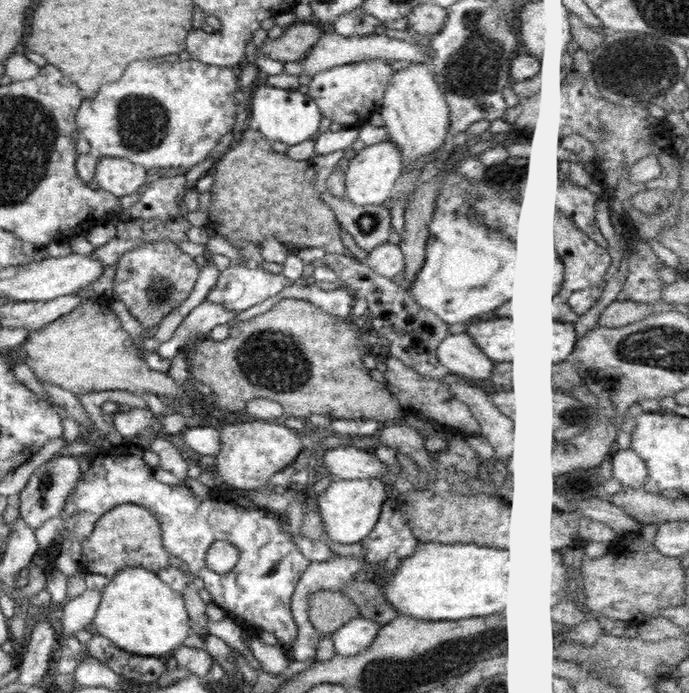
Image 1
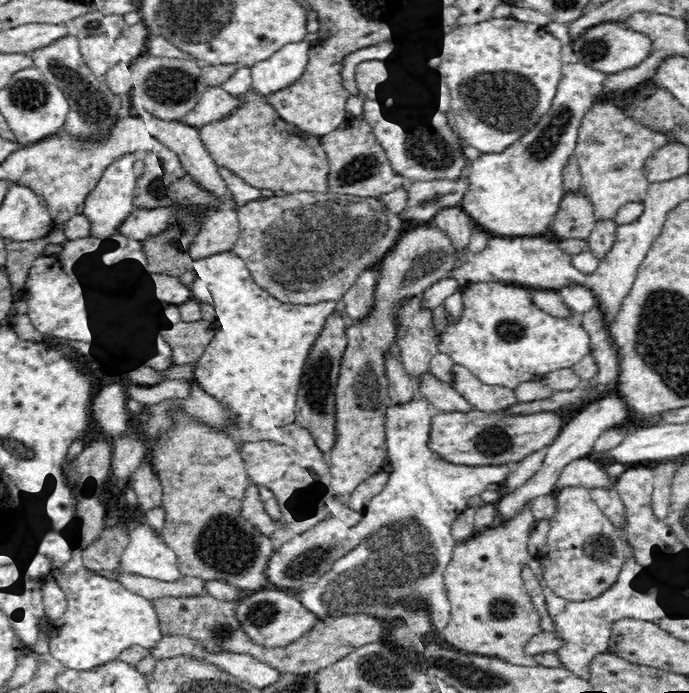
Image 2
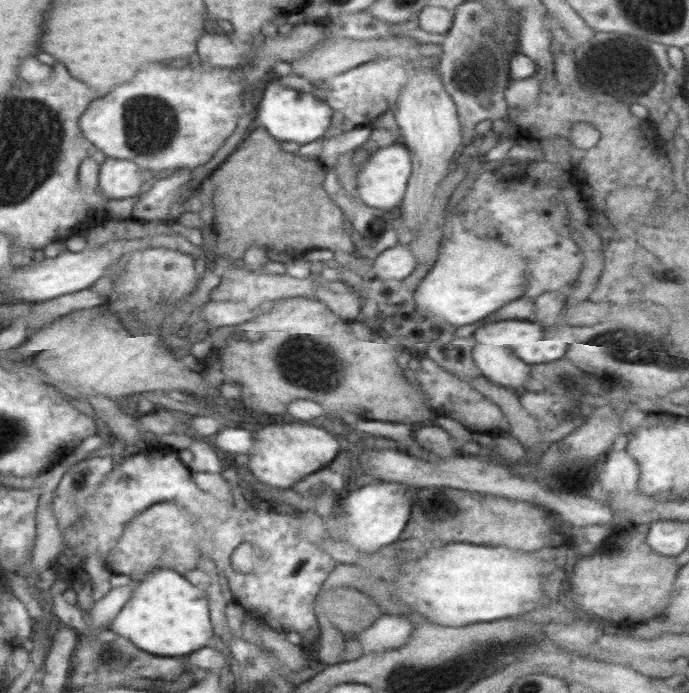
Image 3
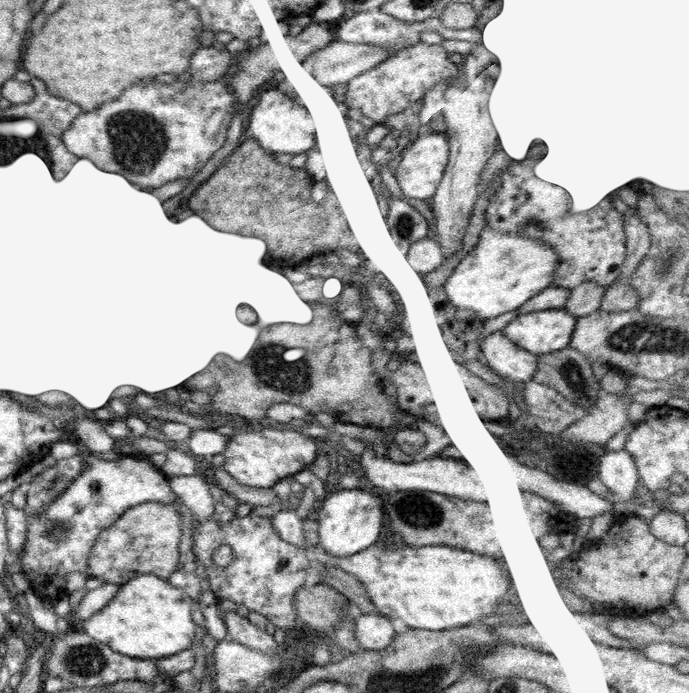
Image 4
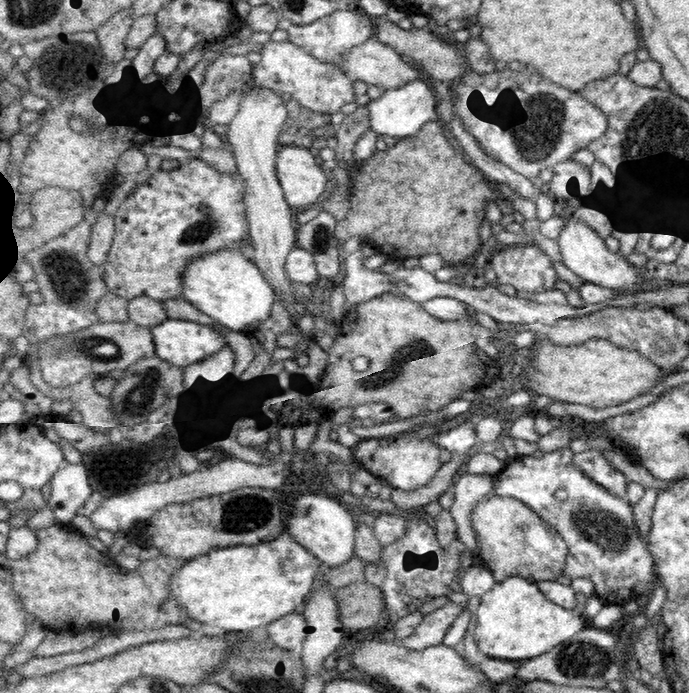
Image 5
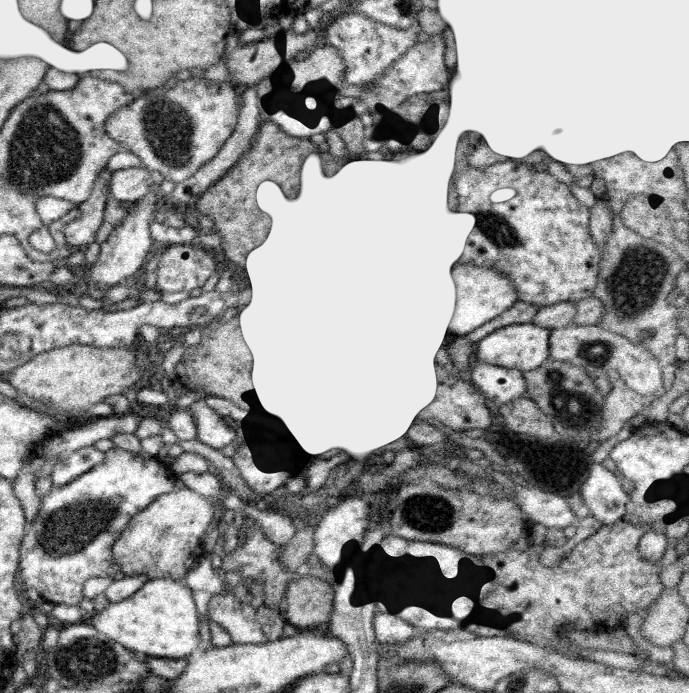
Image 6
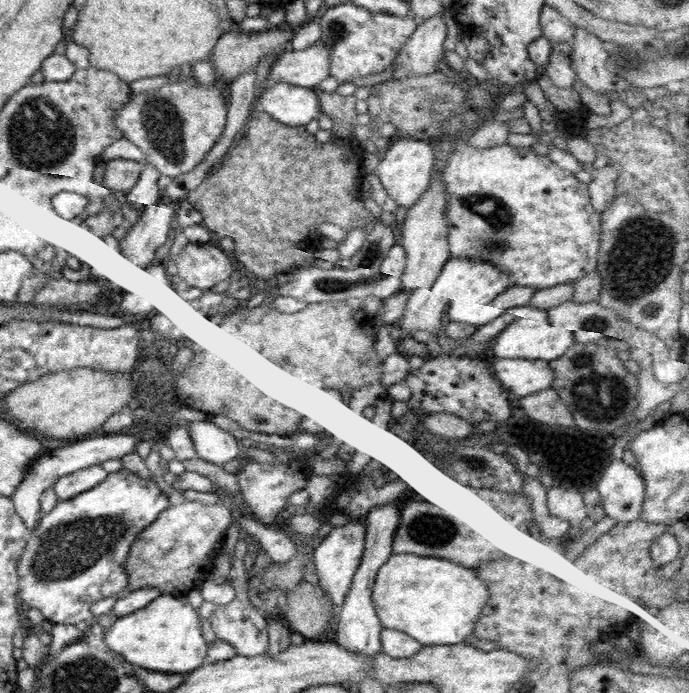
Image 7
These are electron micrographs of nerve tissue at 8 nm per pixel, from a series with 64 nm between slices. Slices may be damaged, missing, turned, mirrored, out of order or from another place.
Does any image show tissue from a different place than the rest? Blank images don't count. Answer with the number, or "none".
2

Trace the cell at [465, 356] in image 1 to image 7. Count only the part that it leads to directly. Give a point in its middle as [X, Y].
[521, 377]

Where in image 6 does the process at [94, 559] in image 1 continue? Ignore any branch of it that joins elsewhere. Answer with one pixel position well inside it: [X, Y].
[164, 539]

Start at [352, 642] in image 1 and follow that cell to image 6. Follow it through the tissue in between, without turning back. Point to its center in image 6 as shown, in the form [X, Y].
[388, 629]

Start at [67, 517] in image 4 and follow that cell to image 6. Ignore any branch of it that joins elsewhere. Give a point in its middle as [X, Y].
[70, 541]

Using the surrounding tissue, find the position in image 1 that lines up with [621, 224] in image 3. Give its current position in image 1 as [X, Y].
[643, 224]

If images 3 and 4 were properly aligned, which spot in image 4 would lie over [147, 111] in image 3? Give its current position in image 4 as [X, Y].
[133, 126]

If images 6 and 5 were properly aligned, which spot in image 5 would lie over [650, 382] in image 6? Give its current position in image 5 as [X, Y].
[53, 380]

